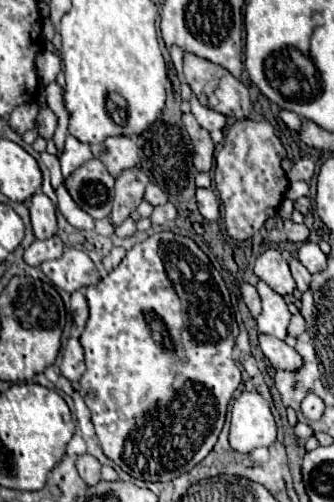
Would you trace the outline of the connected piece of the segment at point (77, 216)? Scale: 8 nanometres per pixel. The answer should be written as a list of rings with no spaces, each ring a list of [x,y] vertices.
[[[61,185],[57,191],[57,207],[59,211],[63,213],[63,217],[77,229],[87,229],[87,231],[93,231],[95,229],[95,221],[83,213],[83,209],[79,209],[75,205],[75,201],[71,201],[71,195],[67,193],[67,189]]]

